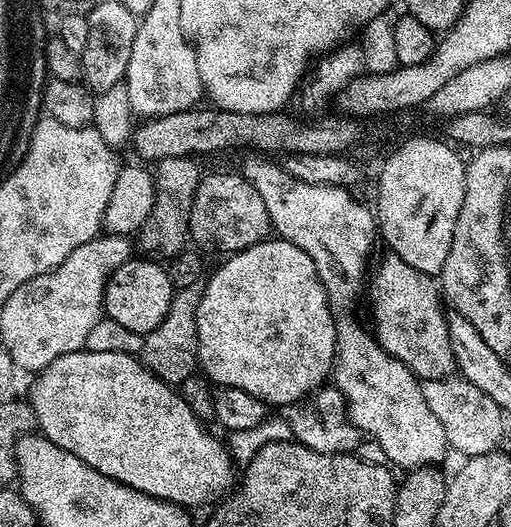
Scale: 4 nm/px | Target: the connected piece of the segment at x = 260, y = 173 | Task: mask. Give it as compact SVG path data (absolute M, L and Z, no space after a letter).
M249 152L245 156L239 173L253 185L255 192L259 192L276 237L303 248L303 252L311 256L334 307L351 305L357 293L360 290L362 293L373 238L375 242L379 234L374 211L370 207L368 210L359 199L352 198L344 186L328 186L304 177L296 178L277 163L280 161L257 152Z

